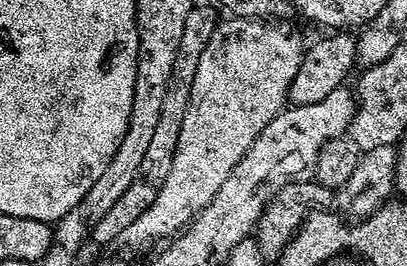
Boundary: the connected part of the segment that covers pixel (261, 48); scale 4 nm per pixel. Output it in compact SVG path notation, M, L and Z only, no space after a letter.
M232 16L226 19L226 22L225 19L218 21L215 32L211 32L211 40L207 40L207 48L203 48L199 56L199 68L195 68L187 112L183 112L183 124L179 128L179 140L175 144L175 156L171 156L167 180L163 180L163 188L159 188L155 200L151 200L151 208L127 224L123 232L119 232L116 249L137 250L140 246L149 246L160 238L168 239L184 230L197 217L198 212L207 208L211 200L215 200L215 192L219 192L223 180L231 176L235 164L243 160L255 136L267 128L276 114L286 109L291 80L295 80L307 49L306 43L301 43L300 32L292 30L288 26L290 23L285 20Z

